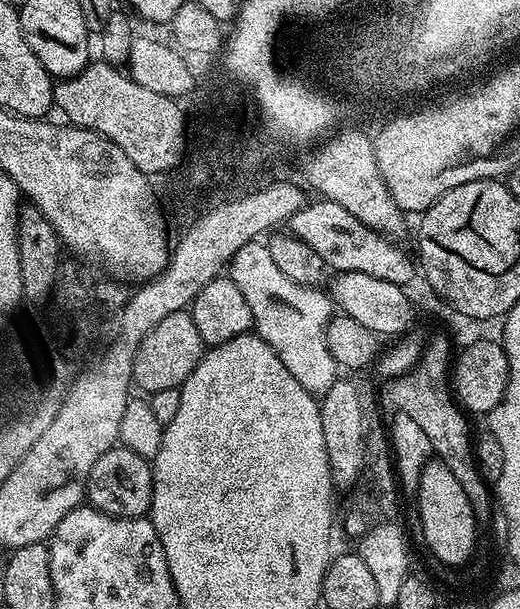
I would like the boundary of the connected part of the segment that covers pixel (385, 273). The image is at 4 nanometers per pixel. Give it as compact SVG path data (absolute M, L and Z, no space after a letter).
M326 198L316 202L320 203L309 202L301 211L294 213L290 231L296 238L310 245L331 270L333 267L333 272L370 273L370 277L378 277L382 281L408 285L412 279L412 267L414 271L414 259L400 248L399 242L362 225L362 221L358 221L354 213L342 209L342 205L331 203Z

